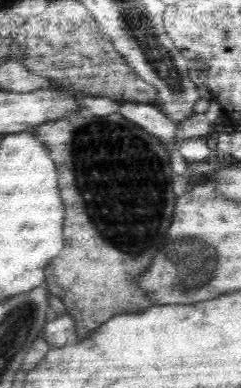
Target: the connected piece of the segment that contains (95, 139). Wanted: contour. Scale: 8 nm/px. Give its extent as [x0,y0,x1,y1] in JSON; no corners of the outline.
[33,112,177,340]

